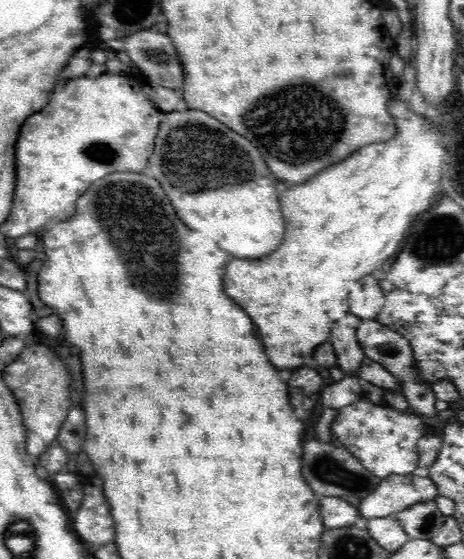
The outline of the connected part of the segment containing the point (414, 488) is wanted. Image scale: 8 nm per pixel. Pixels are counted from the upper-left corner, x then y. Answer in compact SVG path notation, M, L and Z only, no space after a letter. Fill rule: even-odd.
M424 472L389 475L359 502L360 523L372 518L392 516L412 504L434 500L438 495L435 483Z

